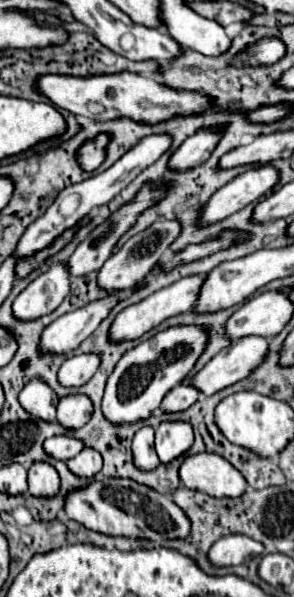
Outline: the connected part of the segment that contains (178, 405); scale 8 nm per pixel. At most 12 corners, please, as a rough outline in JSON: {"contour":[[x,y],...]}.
{"contour":[[189,379],[163,397],[163,413],[179,413],[195,403],[197,389]]}

